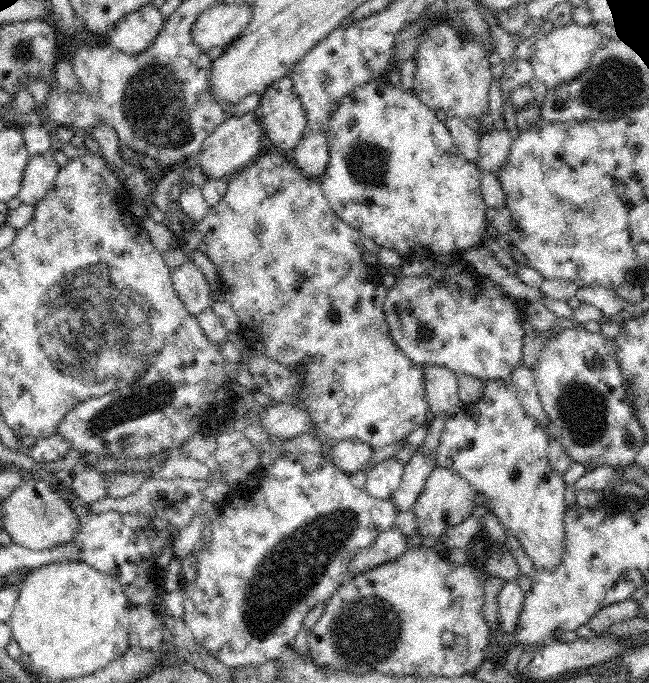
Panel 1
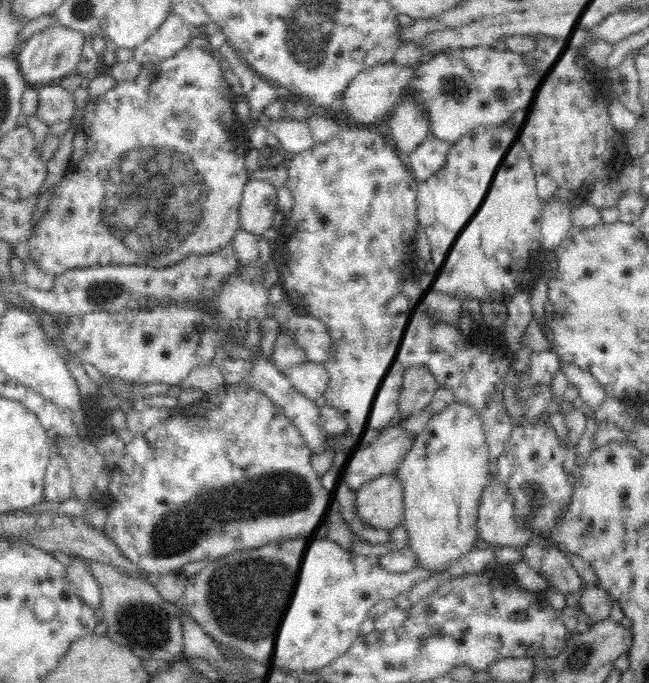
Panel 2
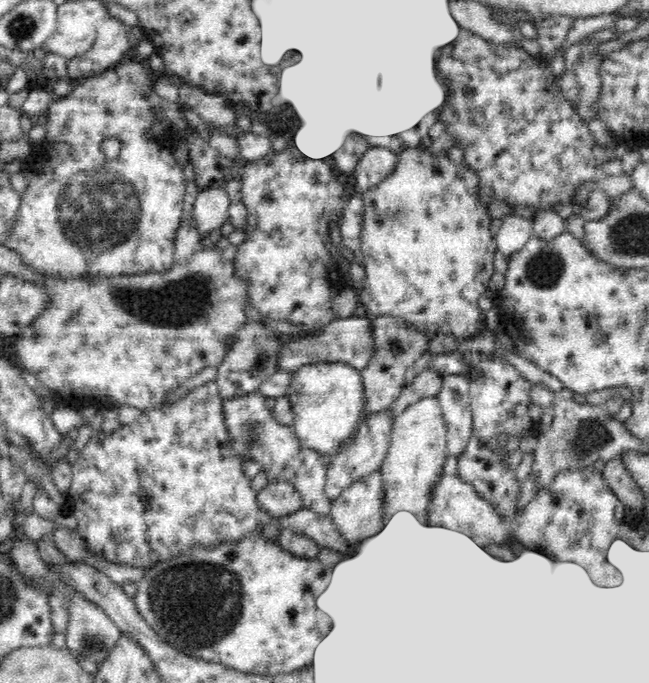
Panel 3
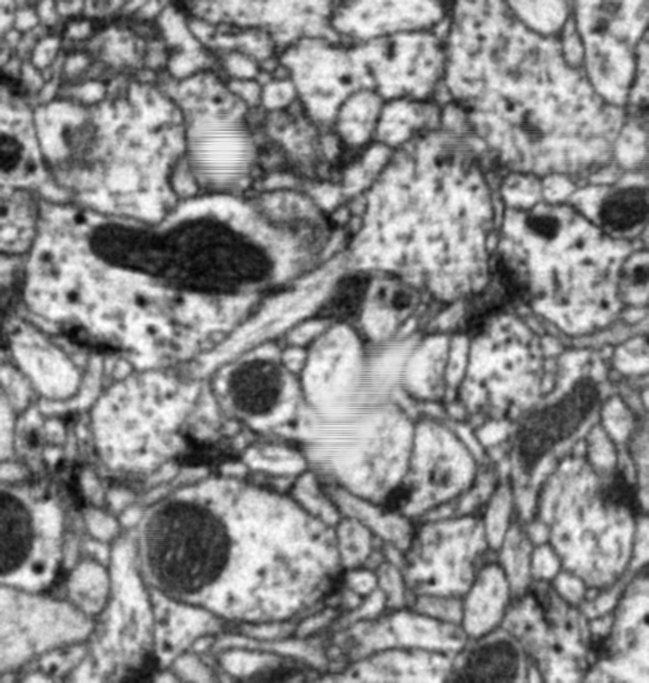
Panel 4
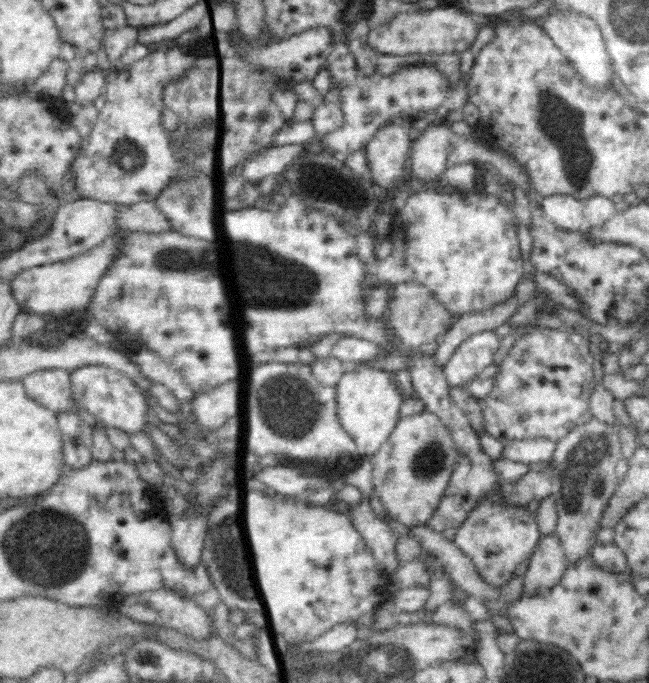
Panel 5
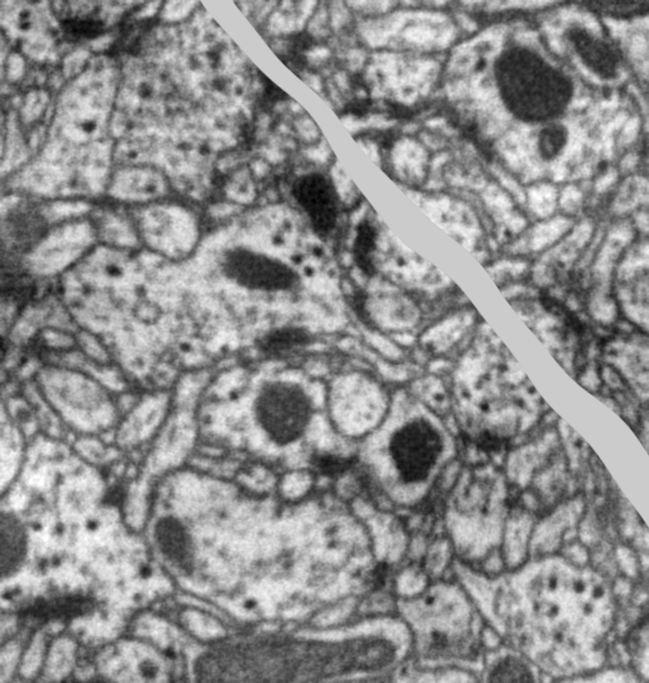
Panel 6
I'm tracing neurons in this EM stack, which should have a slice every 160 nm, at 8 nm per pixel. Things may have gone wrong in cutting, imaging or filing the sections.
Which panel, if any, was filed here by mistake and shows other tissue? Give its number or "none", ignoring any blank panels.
none

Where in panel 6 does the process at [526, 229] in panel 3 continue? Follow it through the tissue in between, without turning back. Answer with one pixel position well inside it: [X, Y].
[542, 198]

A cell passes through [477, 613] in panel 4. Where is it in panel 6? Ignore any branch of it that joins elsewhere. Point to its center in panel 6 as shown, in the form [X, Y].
[519, 526]

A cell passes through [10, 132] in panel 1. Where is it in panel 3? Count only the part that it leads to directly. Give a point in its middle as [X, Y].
[77, 20]

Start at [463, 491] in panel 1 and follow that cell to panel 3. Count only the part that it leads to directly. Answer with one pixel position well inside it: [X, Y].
[357, 513]

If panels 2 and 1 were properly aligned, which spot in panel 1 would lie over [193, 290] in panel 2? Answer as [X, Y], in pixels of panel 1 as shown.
[168, 376]

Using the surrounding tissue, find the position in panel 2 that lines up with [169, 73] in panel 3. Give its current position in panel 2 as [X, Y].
[228, 52]

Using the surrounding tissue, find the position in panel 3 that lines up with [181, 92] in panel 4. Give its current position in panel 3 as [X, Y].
[171, 138]

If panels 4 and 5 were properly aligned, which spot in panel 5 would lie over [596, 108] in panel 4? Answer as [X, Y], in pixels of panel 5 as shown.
[634, 130]

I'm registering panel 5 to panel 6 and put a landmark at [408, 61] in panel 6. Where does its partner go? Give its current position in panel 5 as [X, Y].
[439, 54]

